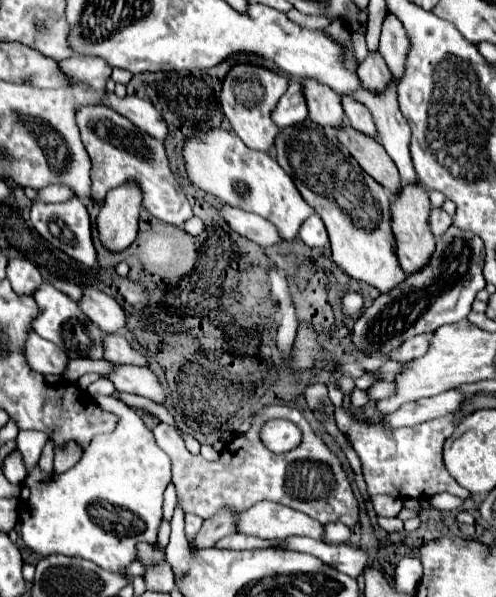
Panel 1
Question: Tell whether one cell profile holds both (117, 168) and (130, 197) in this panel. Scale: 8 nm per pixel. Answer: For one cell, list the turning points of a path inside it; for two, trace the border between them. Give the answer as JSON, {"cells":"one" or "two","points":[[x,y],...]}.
{"cells":"two","points":[[101,205],[108,191],[123,185],[126,181],[137,180],[137,184],[140,184],[141,187],[141,194],[143,194],[143,210]]}

